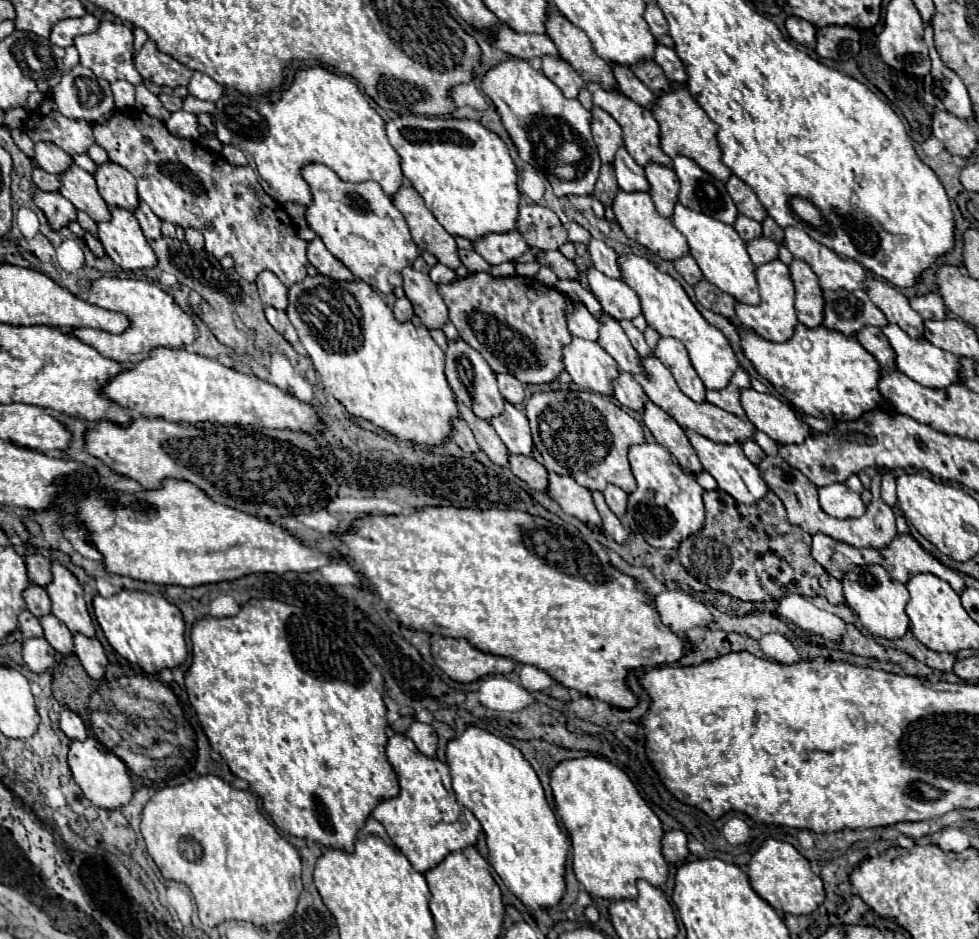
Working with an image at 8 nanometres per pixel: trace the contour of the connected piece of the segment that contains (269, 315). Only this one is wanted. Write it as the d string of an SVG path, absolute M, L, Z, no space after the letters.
M266 305L264 307L264 313L266 313L266 319L268 319L268 323L286 339L286 341L290 341L292 345L298 341L298 335L296 335L296 329L294 329L294 325L290 323L290 319L286 317L286 313L284 311L278 311L278 309L274 309L274 307L270 307L270 305Z

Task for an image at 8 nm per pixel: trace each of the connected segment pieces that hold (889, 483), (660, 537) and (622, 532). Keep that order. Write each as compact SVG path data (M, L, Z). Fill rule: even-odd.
M892 473L882 475L882 499L894 507L896 505L896 479Z
M640 443L628 449L636 491L628 495L628 519L634 533L640 533L652 547L678 547L688 535L704 525L702 487L672 463L672 455L658 443Z
M592 491L592 499L594 499L594 505L596 505L596 509L598 509L600 517L602 517L602 529L604 529L614 541L624 543L626 537L628 537L628 533L626 533L626 529L622 527L620 519L608 509L602 493L600 493L600 491Z

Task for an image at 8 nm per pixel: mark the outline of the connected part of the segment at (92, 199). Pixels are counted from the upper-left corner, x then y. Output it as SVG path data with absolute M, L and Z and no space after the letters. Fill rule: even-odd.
M72 163L62 175L60 175L60 193L80 211L88 213L94 221L110 219L110 209L104 203L104 199L98 195L94 177Z

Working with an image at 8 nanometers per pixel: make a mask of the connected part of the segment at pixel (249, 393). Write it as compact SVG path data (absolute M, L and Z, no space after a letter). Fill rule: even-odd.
M156 347L150 351L150 357L142 363L136 363L132 369L124 371L122 375L110 379L110 383L104 387L104 395L112 399L114 403L126 407L132 415L140 417L162 417L166 421L176 423L218 423L218 425L252 425L252 427L270 427L270 429L290 429L300 431L308 435L322 435L326 431L326 425L322 423L318 411L314 405L304 403L290 395L284 389L278 389L276 385L262 381L254 375L244 375L236 369L228 369L220 365L214 359L188 353L186 349L164 349Z

